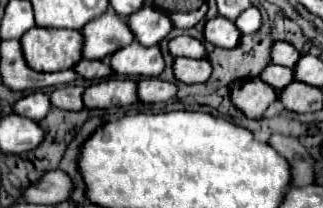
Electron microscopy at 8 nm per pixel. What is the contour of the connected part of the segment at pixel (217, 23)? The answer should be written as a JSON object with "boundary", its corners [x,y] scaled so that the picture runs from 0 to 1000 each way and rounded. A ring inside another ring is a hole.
{"boundary":[[[669,77],[663,96],[638,96],[632,183],[675,231],[724,231],[724,212],[737,212],[743,192],[743,154],[724,125],[724,106]]]}

